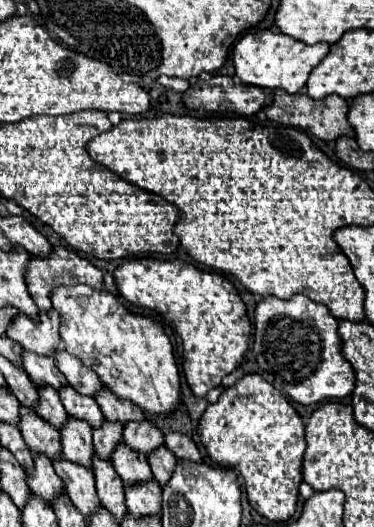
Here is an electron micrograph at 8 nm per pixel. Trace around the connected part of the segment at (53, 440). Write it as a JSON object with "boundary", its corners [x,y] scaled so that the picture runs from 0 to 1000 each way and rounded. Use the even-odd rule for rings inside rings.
{"boundary":[[[56,774],[56,801],[51,816],[67,831],[67,843],[88,861],[115,861],[131,873],[158,873],[163,861],[163,824],[142,816],[142,808],[126,808],[120,797],[99,793],[99,786],[78,786],[78,778]]]}

